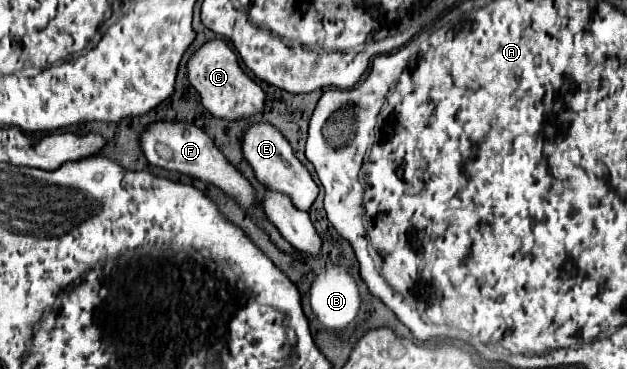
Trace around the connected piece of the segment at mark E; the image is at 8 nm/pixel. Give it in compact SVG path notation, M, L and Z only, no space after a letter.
M255 122L255 124L247 126L241 136L241 152L243 152L243 158L251 164L257 180L263 180L263 184L267 184L269 188L291 196L291 200L297 208L301 208L301 210L311 208L311 204L315 202L315 198L319 194L319 188L313 182L307 168L293 154L293 148L287 142L287 138L273 124Z

